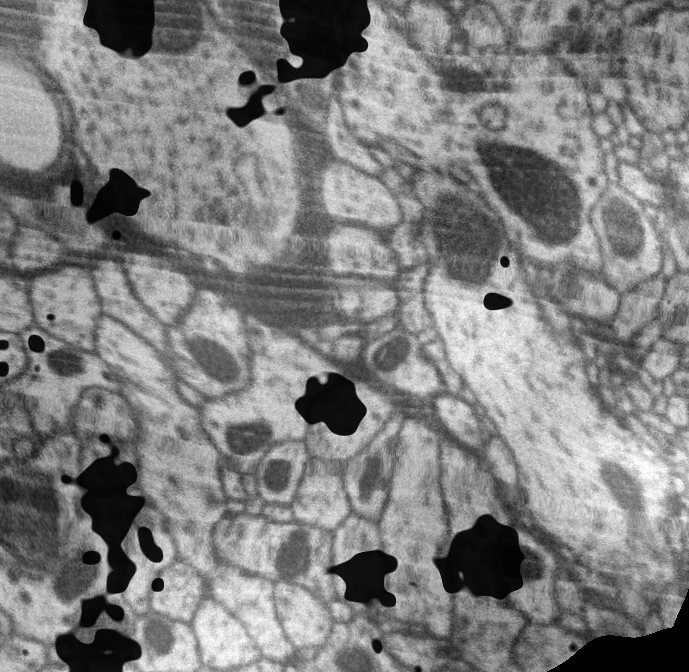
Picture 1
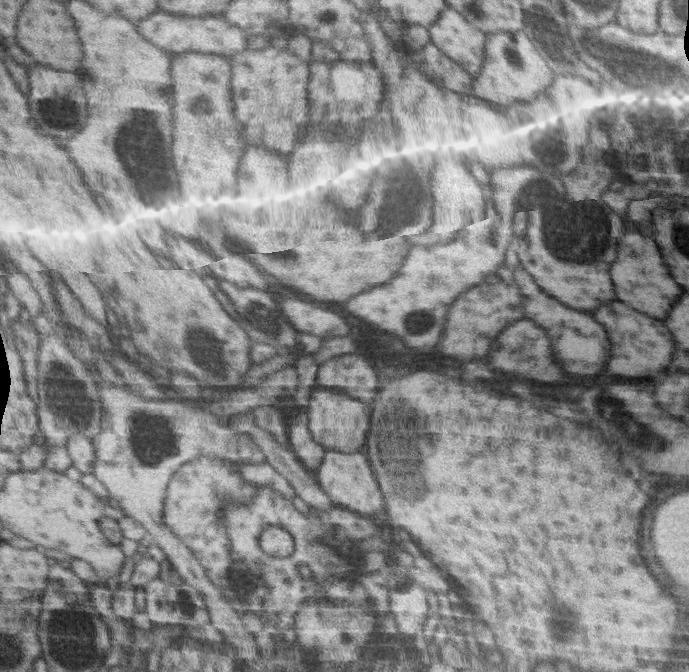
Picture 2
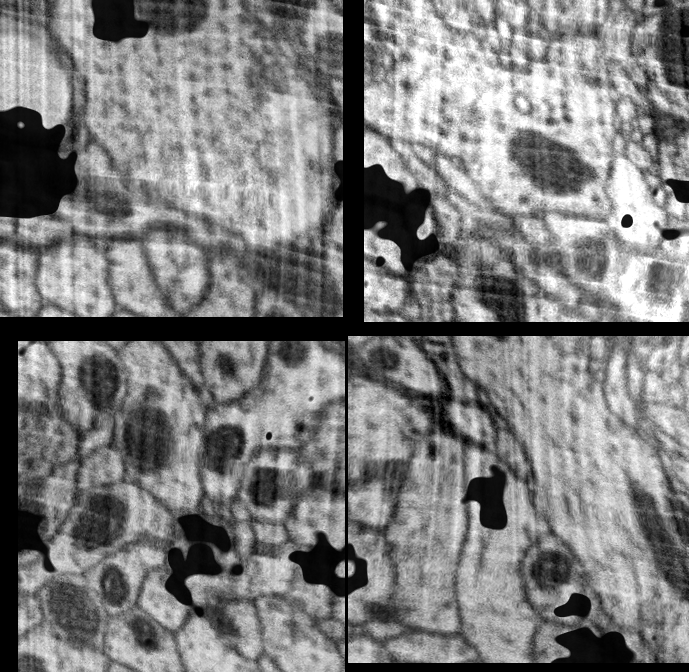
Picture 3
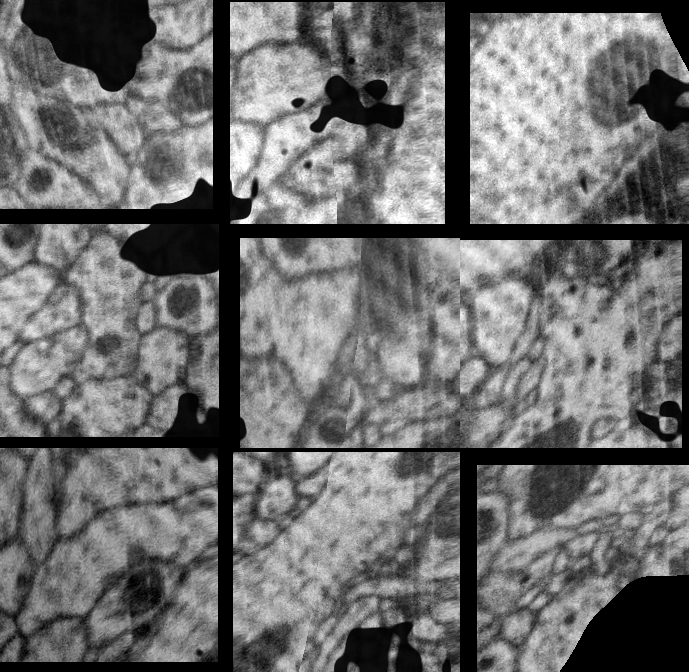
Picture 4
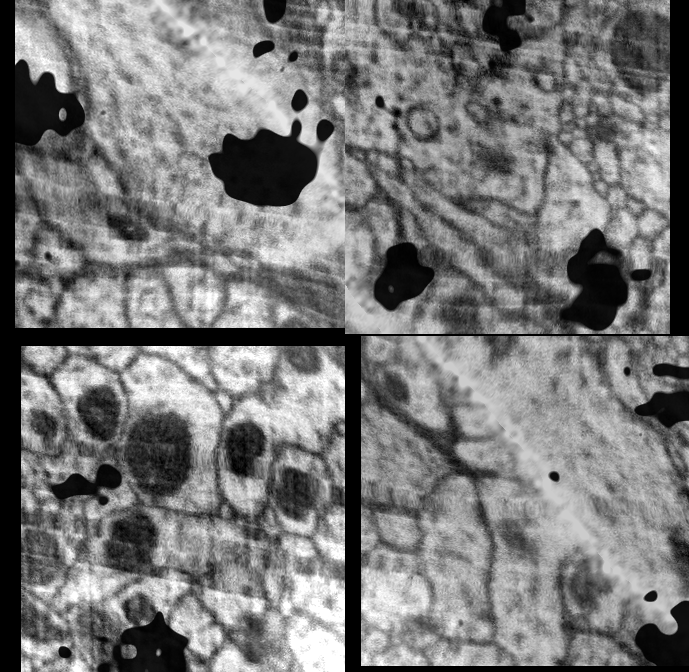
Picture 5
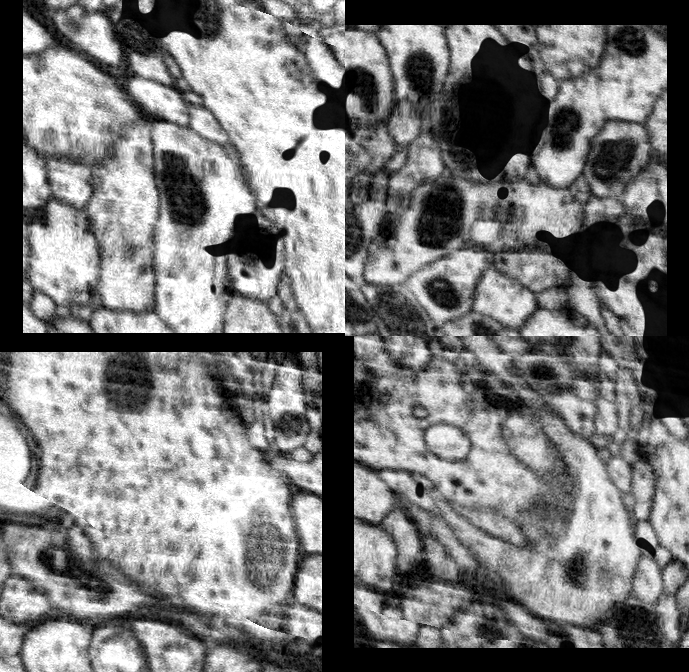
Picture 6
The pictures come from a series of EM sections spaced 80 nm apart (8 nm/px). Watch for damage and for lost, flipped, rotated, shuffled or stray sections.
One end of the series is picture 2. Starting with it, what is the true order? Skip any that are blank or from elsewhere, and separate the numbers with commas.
2, 6, 5, 3, 4, 1

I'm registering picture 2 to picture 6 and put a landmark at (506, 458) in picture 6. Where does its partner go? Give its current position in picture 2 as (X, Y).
(226, 531)

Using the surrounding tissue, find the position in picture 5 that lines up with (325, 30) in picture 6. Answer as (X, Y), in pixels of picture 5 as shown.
(659, 353)

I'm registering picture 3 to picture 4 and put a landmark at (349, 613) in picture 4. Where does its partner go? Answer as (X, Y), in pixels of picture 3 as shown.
(638, 410)

